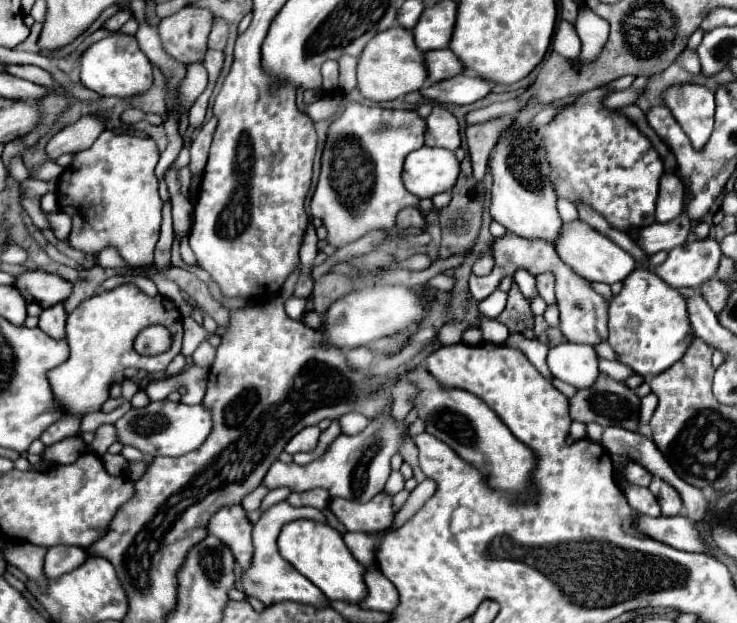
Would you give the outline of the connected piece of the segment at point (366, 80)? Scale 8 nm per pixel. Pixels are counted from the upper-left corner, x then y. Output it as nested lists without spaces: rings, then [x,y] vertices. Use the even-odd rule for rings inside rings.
[[[400,25],[378,33],[378,37],[372,37],[370,45],[366,45],[362,51],[362,57],[358,57],[358,89],[366,99],[376,103],[392,101],[400,95],[422,89],[426,77],[424,53],[416,47],[414,33]]]

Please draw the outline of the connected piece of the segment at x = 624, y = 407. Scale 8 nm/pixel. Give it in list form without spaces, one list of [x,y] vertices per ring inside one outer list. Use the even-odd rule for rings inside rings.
[[[600,373],[596,387],[578,389],[574,397],[570,399],[570,417],[580,423],[598,423],[602,427],[622,427],[628,431],[638,431],[638,397],[632,389],[628,389],[624,383],[614,381],[612,377]]]

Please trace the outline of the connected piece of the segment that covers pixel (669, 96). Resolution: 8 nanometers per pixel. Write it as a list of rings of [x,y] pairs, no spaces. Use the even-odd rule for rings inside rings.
[[[680,83],[668,87],[662,93],[662,101],[690,137],[692,147],[702,149],[712,135],[714,91],[696,83]]]

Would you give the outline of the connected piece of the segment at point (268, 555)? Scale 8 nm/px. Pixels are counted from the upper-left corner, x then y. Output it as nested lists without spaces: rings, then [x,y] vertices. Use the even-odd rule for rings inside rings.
[[[286,501],[272,505],[268,511],[262,513],[262,517],[254,525],[254,533],[252,533],[252,537],[254,537],[254,549],[256,549],[254,551],[254,559],[252,559],[252,567],[242,575],[242,585],[244,585],[244,593],[246,595],[258,597],[264,605],[272,605],[272,603],[278,603],[278,601],[310,603],[314,607],[324,607],[326,605],[326,599],[324,599],[322,591],[318,587],[314,587],[302,573],[298,573],[288,561],[284,561],[280,557],[280,553],[278,553],[278,547],[276,547],[276,537],[278,537],[282,525],[288,523],[288,521],[292,521],[292,519],[302,519],[302,517],[326,523],[324,515],[318,509],[312,509],[312,507],[300,507],[300,509],[296,509],[296,507],[288,505]]]

